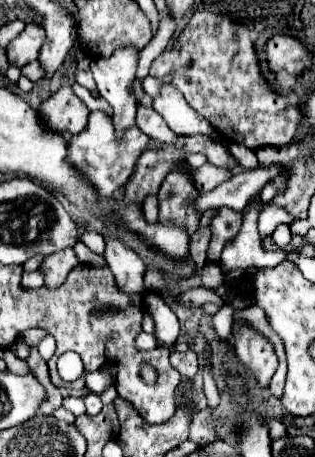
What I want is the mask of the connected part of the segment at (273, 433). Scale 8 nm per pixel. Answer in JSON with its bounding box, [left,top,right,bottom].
[269,419,287,441]

